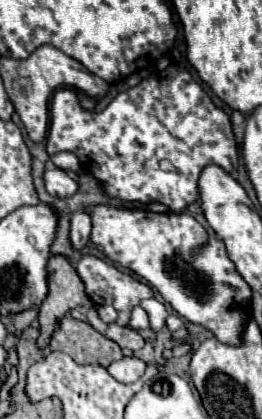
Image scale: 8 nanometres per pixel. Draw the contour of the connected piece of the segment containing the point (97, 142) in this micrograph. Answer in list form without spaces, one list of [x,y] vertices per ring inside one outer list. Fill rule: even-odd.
[[[173,65],[161,75],[150,76],[135,87],[120,92],[101,113],[83,111],[79,107],[77,92],[70,88],[61,88],[55,93],[51,103],[51,129],[47,139],[49,155],[71,151],[79,157],[85,171],[89,171],[101,185],[107,197],[121,201],[137,201],[137,203],[163,203],[173,213],[183,213],[187,205],[197,201],[197,179],[205,165],[217,163],[225,171],[235,171],[237,163],[237,143],[231,129],[229,115],[223,109],[217,109],[209,95],[201,89],[199,83],[193,81],[189,71],[181,65]],[[169,161],[173,165],[171,171],[161,169],[161,163]]]

